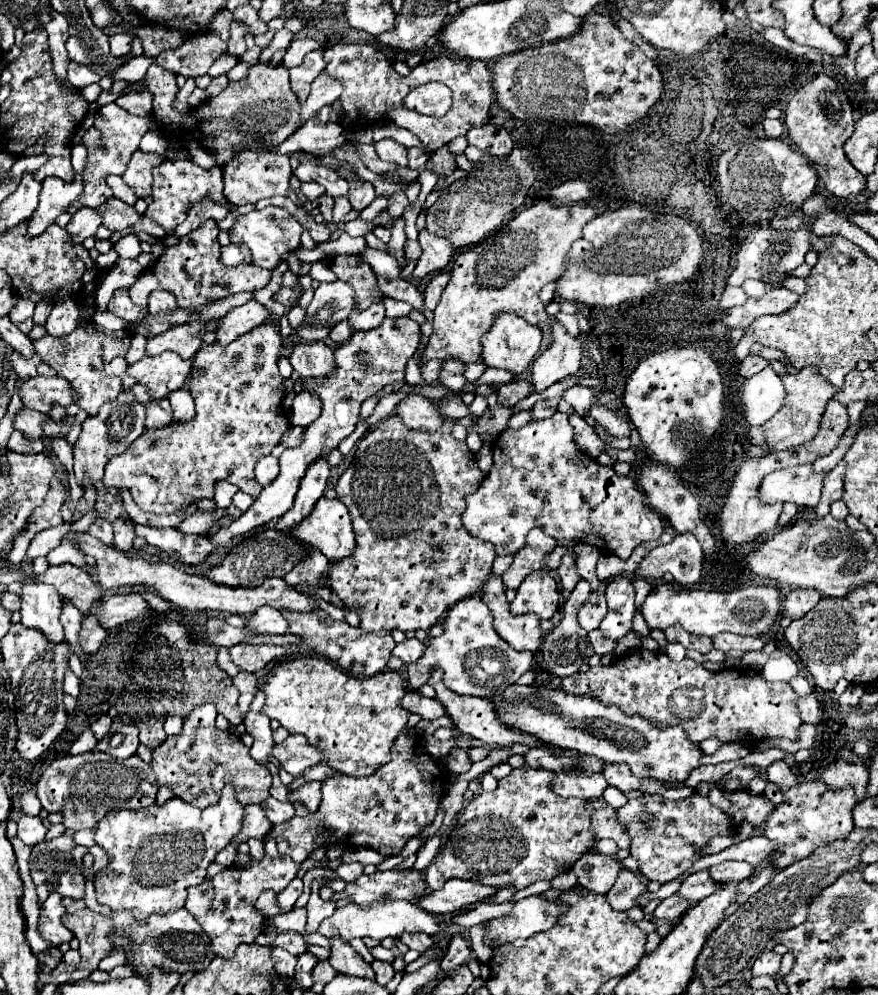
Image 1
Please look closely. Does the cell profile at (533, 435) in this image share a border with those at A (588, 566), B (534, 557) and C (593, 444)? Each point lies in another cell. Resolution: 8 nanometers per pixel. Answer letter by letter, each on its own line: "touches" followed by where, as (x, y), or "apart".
A: touches (589, 544)
B: touches (527, 537)
C: touches (574, 440)

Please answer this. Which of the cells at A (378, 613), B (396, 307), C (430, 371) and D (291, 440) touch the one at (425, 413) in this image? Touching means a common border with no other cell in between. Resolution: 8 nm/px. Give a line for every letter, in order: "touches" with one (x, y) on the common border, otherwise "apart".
A: touches (419, 429)
B: apart
C: apart
D: apart

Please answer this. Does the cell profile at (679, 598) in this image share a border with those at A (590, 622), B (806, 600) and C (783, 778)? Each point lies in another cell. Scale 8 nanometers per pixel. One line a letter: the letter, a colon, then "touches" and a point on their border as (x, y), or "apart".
A: apart
B: touches (782, 605)
C: apart

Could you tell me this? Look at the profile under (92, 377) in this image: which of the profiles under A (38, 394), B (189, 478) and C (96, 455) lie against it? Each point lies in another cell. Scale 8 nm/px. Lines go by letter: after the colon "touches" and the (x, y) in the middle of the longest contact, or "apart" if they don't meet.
A: touches (71, 384)
B: apart
C: touches (105, 402)

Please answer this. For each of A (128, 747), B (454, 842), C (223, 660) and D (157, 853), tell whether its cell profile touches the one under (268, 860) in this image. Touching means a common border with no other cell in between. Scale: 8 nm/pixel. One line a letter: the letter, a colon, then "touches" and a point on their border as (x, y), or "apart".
A: apart
B: apart
C: apart
D: touches (188, 888)

